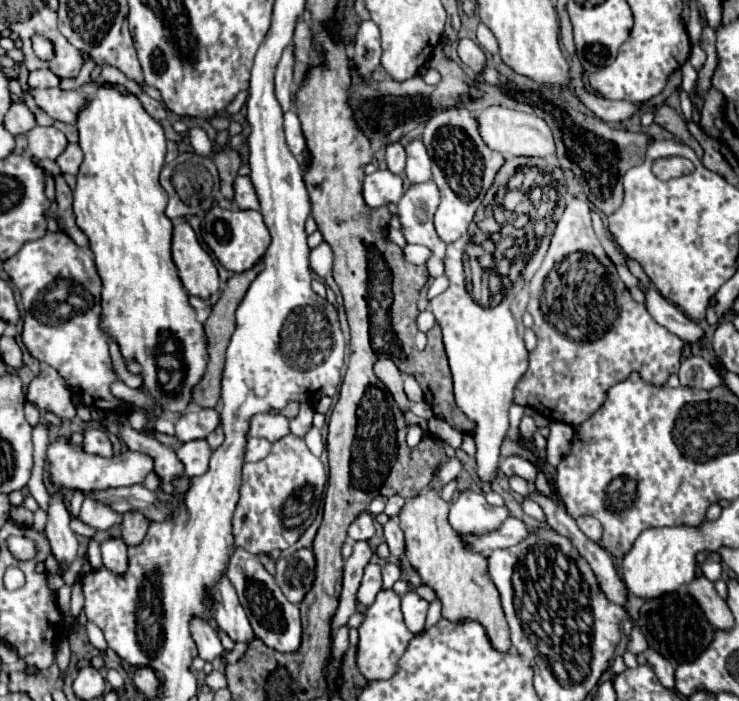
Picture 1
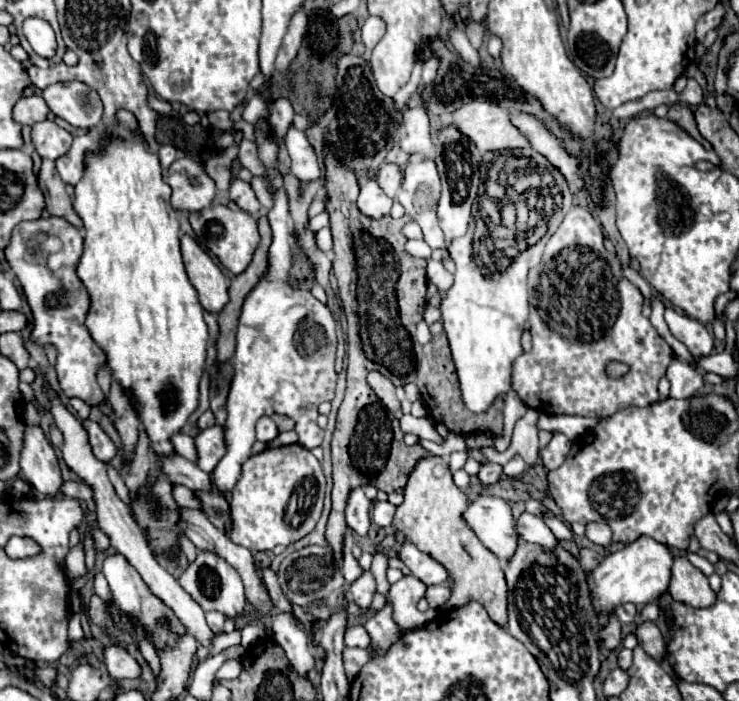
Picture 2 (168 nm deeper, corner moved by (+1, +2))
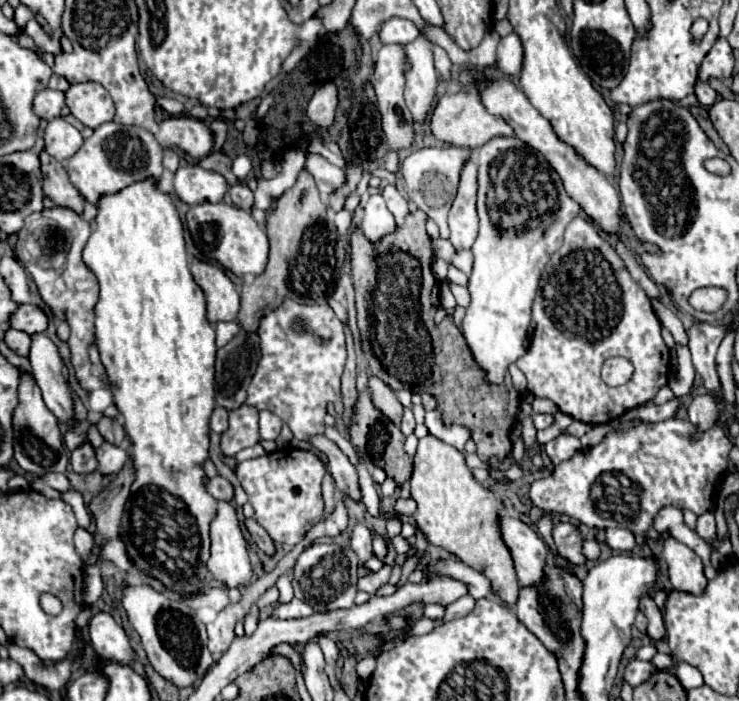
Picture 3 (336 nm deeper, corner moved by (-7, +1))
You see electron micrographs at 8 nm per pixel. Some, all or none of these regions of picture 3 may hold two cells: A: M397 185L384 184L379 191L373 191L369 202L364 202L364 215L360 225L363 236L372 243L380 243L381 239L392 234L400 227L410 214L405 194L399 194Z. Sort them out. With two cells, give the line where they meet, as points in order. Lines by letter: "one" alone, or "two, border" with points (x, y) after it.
A: two, border (379, 191), (386, 207), (394, 218), (396, 226)

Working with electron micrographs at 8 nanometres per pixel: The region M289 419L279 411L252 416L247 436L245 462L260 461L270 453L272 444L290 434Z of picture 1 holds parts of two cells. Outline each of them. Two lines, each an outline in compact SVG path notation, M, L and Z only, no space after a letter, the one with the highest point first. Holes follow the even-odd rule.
M279 411L256 414L251 418L247 438L257 437L274 444L278 439L291 433L288 425L289 419Z
M249 437L247 438L245 462L255 462L266 458L271 449L272 444L266 439Z

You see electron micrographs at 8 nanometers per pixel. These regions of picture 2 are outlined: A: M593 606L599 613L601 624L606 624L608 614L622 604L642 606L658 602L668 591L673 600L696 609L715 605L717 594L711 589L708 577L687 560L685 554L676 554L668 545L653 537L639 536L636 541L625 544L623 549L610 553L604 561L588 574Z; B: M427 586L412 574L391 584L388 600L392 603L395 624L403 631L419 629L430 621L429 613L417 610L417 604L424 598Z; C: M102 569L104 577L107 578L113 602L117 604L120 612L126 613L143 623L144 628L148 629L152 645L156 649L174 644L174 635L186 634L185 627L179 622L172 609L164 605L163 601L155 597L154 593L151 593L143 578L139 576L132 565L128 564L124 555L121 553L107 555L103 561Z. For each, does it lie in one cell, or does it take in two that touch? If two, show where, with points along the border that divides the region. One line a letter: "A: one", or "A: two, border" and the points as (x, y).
A: two, border (676, 554), (671, 561), (668, 590)
B: one
C: one

